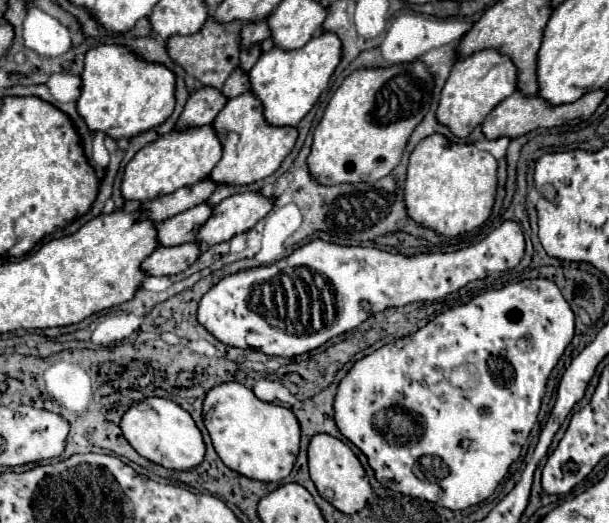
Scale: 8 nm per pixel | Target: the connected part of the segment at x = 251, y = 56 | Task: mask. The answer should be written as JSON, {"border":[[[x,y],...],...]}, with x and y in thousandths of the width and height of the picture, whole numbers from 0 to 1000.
{"border":[[[415,88],[415,92],[409,92],[409,96],[399,96],[399,99],[392,103],[392,130],[396,130],[399,138],[409,138],[409,134],[415,130],[415,122],[425,115],[425,107],[429,107],[425,88]]]}

